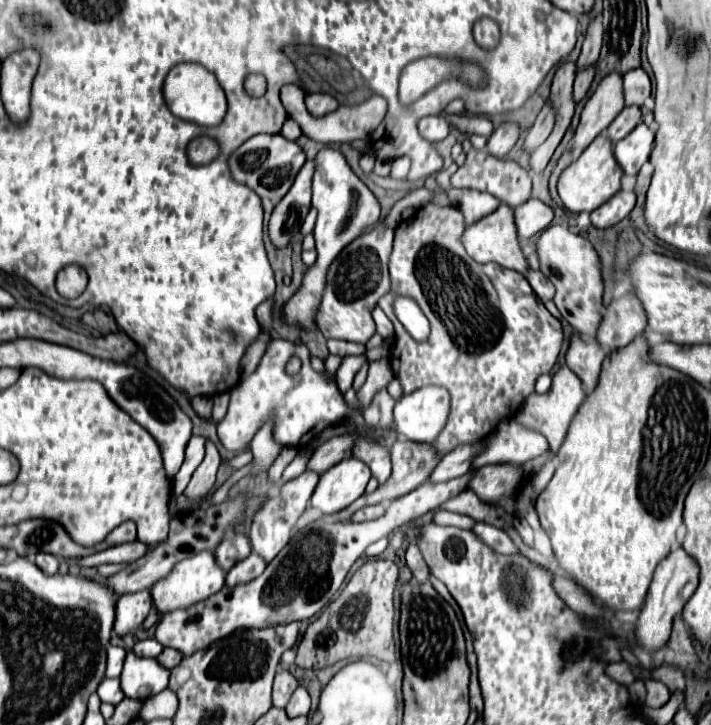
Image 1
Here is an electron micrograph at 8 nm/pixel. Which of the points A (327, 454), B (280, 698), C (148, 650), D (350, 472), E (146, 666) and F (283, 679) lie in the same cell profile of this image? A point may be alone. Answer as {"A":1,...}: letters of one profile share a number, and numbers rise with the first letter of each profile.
{"A":1,"B":2,"C":3,"D":4,"E":5,"F":2}

